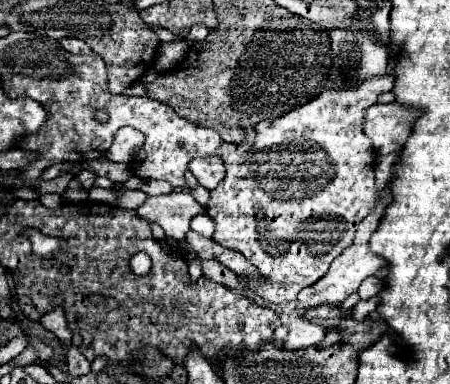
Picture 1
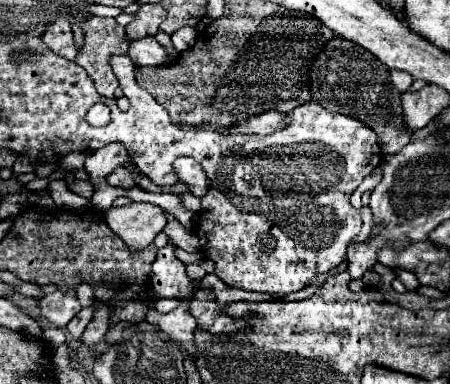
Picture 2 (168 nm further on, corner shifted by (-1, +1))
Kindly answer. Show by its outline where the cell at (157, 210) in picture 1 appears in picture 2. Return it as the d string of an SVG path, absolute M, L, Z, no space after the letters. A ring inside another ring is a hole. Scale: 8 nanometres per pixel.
M147 202L109 208L105 214L107 226L131 246L131 250L145 248L165 228L163 208Z

